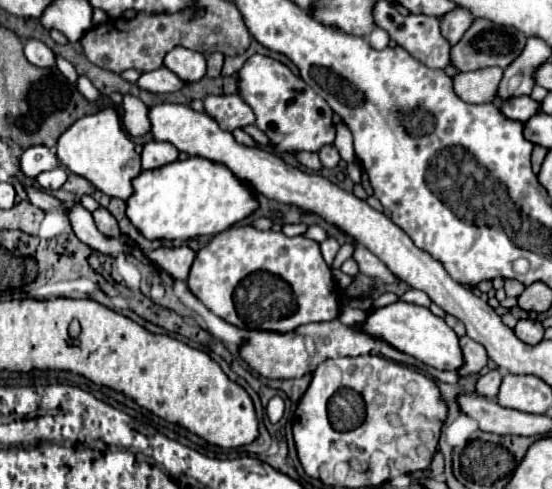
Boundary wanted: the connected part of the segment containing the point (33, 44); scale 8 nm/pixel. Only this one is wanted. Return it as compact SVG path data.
M28 39L24 43L24 53L28 57L28 61L36 67L56 67L56 55L50 47L46 47L42 41L36 39Z

